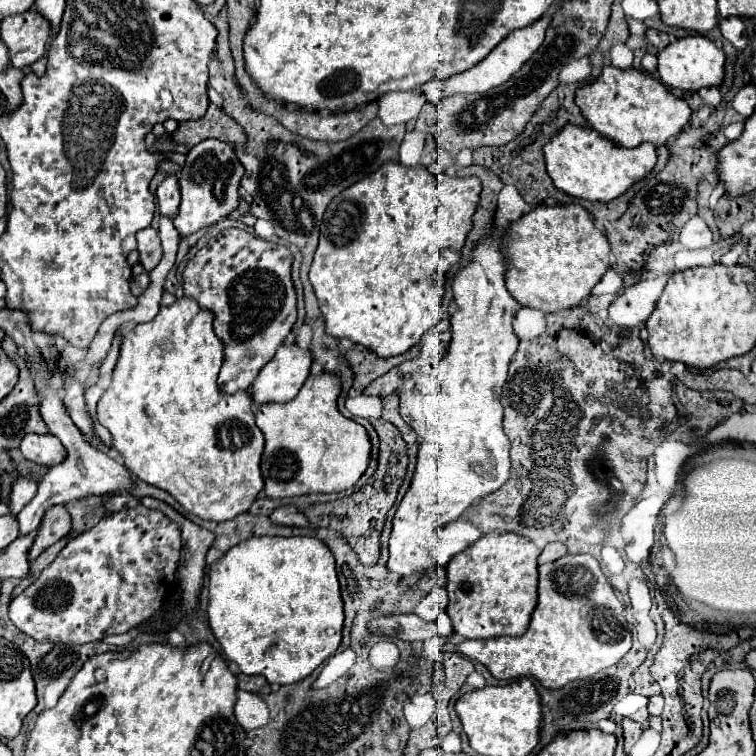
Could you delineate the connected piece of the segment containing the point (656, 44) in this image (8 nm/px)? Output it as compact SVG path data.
M647 29L647 41L653 45L653 49L661 51L663 47L669 45L669 37L665 33L659 33L655 29Z

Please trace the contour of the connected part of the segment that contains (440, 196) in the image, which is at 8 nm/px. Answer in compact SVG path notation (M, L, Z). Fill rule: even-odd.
M387 161L373 175L337 195L325 211L319 247L309 273L325 317L325 331L337 339L351 339L381 357L401 355L417 345L423 333L443 317L443 275L461 259L479 193L481 181L477 177L435 175L427 167L405 167Z

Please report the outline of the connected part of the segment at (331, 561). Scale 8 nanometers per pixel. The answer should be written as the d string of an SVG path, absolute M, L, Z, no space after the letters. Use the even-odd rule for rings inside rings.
M253 537L247 539L245 543L239 543L237 547L229 549L213 567L211 567L211 577L209 577L209 607L207 607L207 617L209 625L217 637L217 641L223 647L223 653L229 661L235 661L239 669L245 675L263 675L269 683L277 685L289 685L297 683L305 677L309 677L327 657L335 655L335 651L341 645L341 631L343 631L343 621L345 621L345 609L343 609L343 597L341 597L341 585L337 577L337 567L335 567L335 557L331 549L321 543L315 537Z

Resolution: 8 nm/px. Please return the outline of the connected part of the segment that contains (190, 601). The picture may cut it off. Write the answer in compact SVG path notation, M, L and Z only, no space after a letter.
M141 497L141 505L163 511L173 523L181 525L183 549L181 549L181 569L177 569L177 577L179 577L179 587L183 591L183 609L191 613L197 605L197 597L199 597L201 583L203 583L205 555L207 555L215 535L211 531L195 525L193 521L189 521L187 517L177 513L171 505L167 505L159 499Z

